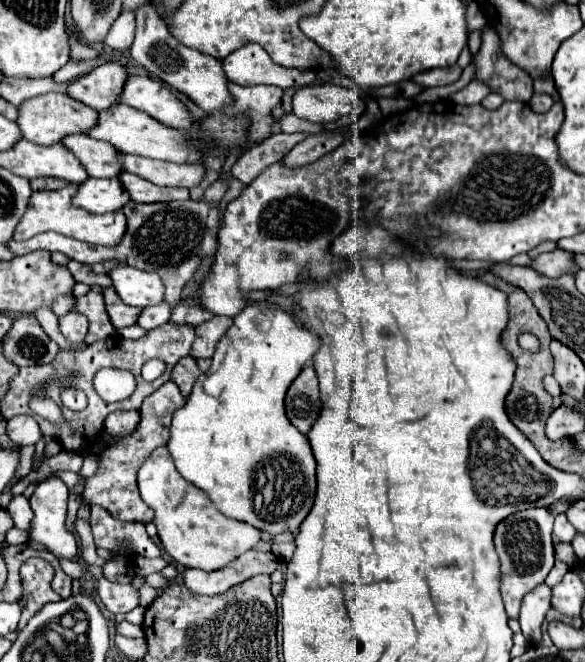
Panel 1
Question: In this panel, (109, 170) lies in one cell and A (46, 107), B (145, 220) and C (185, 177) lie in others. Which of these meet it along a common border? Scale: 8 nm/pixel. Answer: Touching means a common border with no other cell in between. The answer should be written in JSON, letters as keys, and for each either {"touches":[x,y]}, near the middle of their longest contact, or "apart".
{"A":{"touches":[71,134]},"B":"apart","C":{"touches":[119,161]}}

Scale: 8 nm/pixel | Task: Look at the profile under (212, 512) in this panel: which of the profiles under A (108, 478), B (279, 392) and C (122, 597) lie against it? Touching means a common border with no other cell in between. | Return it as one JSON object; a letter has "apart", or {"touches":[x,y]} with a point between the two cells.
{"A":{"touches":[137,484]},"B":{"touches":[207,494]},"C":"apart"}

